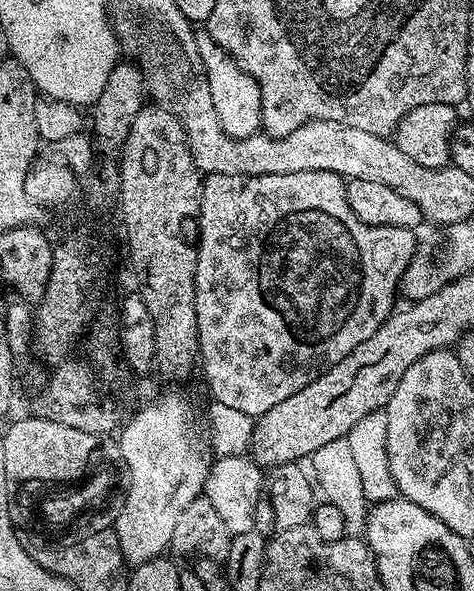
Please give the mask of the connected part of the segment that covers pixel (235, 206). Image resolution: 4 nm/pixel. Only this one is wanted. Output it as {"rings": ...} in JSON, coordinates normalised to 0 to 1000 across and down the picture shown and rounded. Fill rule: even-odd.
{"rings":[[[633,289],[631,293],[601,293],[599,296],[582,296],[580,293],[559,293],[546,299],[508,299],[506,296],[473,296],[470,293],[441,294],[426,310],[426,332],[418,335],[418,364],[414,369],[414,382],[418,381],[418,394],[414,393],[414,413],[418,418],[418,443],[414,445],[414,553],[418,555],[418,601],[422,606],[422,628],[435,636],[435,651],[443,657],[443,672],[456,682],[473,682],[481,689],[492,689],[496,695],[515,695],[515,702],[544,707],[557,702],[557,695],[574,695],[574,689],[582,689],[582,682],[599,682],[599,675],[608,675],[608,668],[624,668],[624,662],[633,662],[641,655],[650,655],[650,648],[658,648],[679,631],[690,631],[709,614],[717,614],[717,607],[726,607],[751,587],[759,587],[759,580],[768,580],[768,574],[785,574],[785,567],[793,567],[793,560],[810,548],[816,536],[833,528],[831,501],[838,504],[844,496],[848,481],[848,467],[861,452],[861,445],[869,438],[878,420],[878,398],[873,387],[838,387],[825,381],[778,381],[757,371],[743,354],[734,350],[734,337],[730,335],[730,306],[715,293],[700,289]]]}

